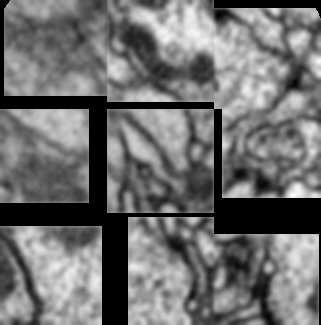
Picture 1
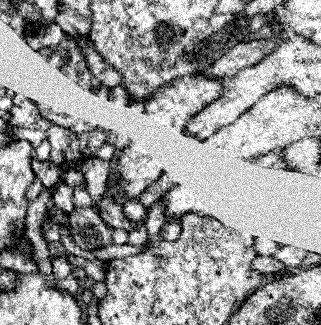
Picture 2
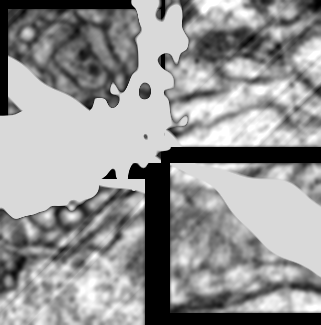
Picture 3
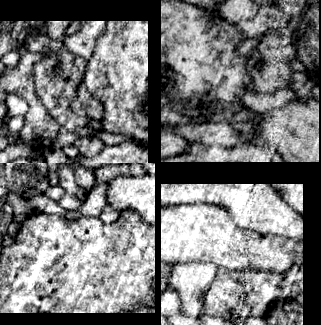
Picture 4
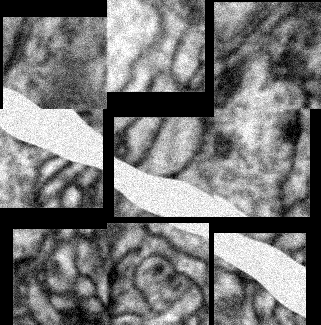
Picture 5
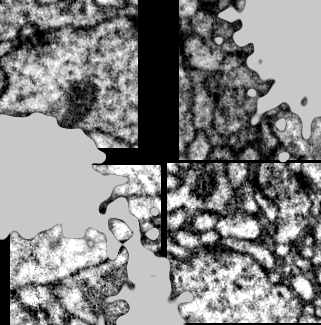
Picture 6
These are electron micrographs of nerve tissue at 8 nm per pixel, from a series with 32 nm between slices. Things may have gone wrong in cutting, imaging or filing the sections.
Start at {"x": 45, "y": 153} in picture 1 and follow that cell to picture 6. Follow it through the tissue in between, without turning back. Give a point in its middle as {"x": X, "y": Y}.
{"x": 215, "y": 314}

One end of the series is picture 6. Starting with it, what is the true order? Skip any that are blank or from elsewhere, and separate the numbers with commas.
6, 1, 5, 3, 2, 4

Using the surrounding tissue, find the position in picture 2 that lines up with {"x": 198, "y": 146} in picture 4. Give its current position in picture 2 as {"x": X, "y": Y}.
{"x": 225, "y": 81}

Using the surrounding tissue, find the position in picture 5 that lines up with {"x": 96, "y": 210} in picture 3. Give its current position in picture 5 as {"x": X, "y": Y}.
{"x": 77, "y": 176}

